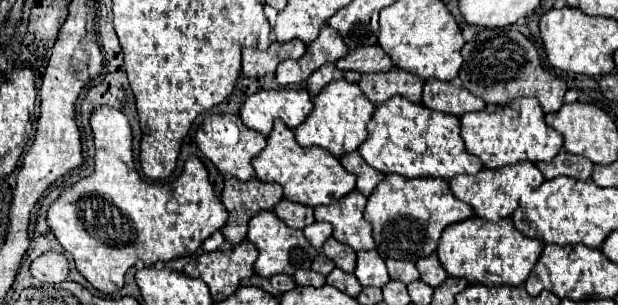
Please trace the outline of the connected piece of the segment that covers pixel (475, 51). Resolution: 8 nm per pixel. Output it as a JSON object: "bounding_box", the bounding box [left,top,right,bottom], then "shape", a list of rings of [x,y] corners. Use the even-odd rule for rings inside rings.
{"bounding_box":[459,29,567,113],"shape":[[[483,29],[473,41],[463,45],[461,55],[463,65],[459,79],[463,87],[489,105],[503,105],[513,97],[535,97],[545,113],[553,113],[563,105],[563,95],[567,91],[565,81],[541,67],[535,45],[515,29]]]}

